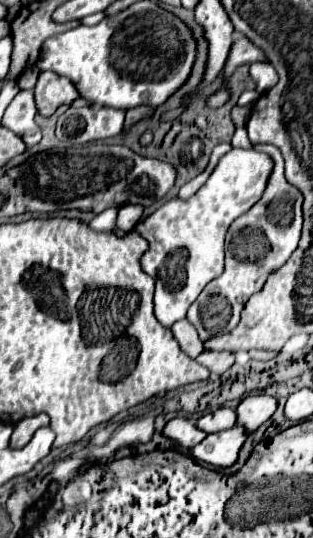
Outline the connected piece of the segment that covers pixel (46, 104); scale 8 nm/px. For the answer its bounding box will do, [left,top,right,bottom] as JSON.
[34,72,78,116]

